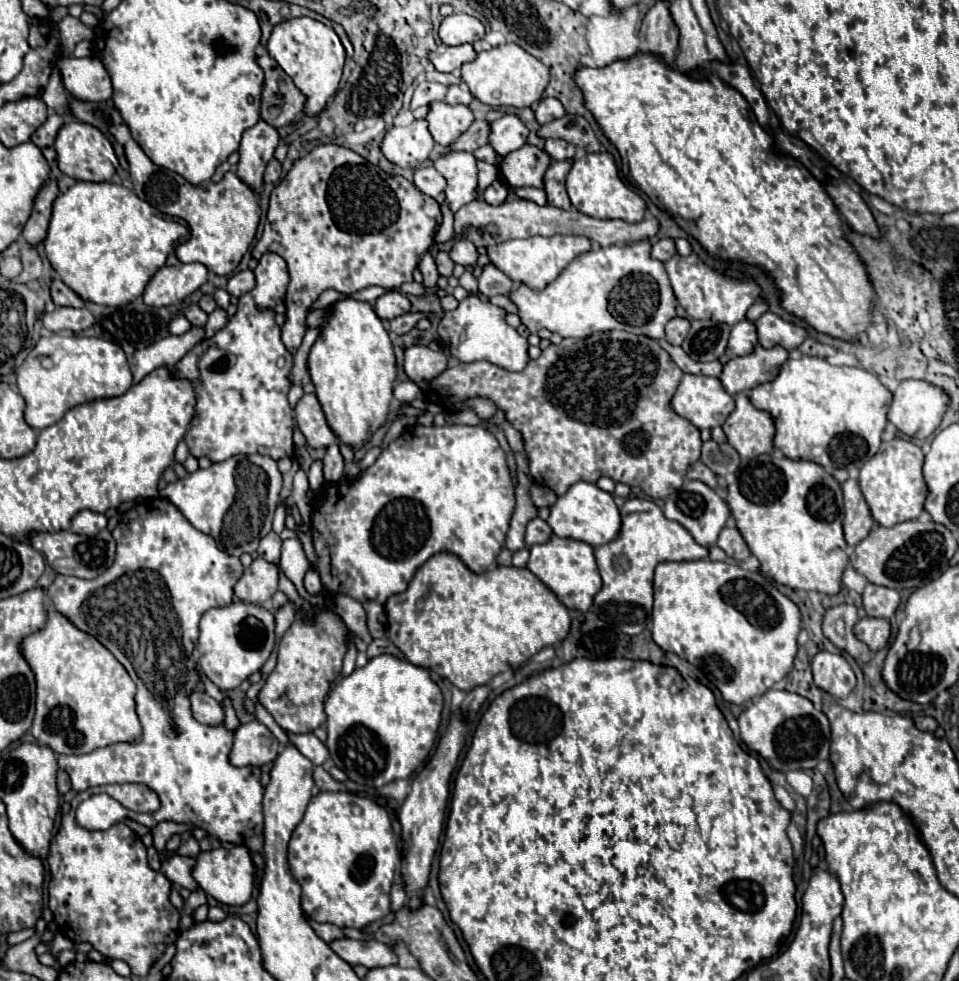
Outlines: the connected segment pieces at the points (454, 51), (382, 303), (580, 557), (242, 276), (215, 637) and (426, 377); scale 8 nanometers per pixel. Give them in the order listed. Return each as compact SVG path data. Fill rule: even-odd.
M440 45L438 51L428 55L432 65L440 73L452 73L454 69L460 69L464 63L474 61L474 57L476 57L476 53L474 53L472 45L458 45L458 47Z
M390 291L390 293L376 299L374 311L382 321L386 321L386 319L390 321L390 319L396 319L396 317L408 313L410 311L410 301L408 301L408 297L400 295L396 291Z
M552 535L546 543L532 545L528 569L544 585L548 585L568 609L586 611L592 605L592 597L602 587L602 579L594 561L594 549L588 543L574 541L574 539L562 539L562 537Z
M250 269L246 271L240 271L236 275L232 275L228 279L228 293L234 295L234 297L240 297L244 295L246 291L250 291L254 287L254 273Z
M234 601L222 609L210 609L200 621L200 667L204 675L220 689L232 691L252 673L256 673L274 649L274 615L266 607Z
M414 345L404 353L404 371L414 383L428 383L446 369L446 355L424 345Z

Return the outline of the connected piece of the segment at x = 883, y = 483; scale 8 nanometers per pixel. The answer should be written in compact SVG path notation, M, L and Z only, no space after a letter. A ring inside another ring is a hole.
M892 439L892 441L882 441L878 453L862 465L858 485L878 525L894 527L898 523L918 519L918 515L922 513L922 503L926 499L922 463L924 455L920 447L916 447L906 439Z

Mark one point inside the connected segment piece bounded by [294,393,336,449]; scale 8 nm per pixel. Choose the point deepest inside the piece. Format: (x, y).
(308, 414)

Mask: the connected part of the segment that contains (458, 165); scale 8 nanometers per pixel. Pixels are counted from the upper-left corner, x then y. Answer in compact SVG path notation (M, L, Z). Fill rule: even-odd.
M448 153L434 159L434 167L446 179L446 203L452 213L478 199L478 167L472 153Z

